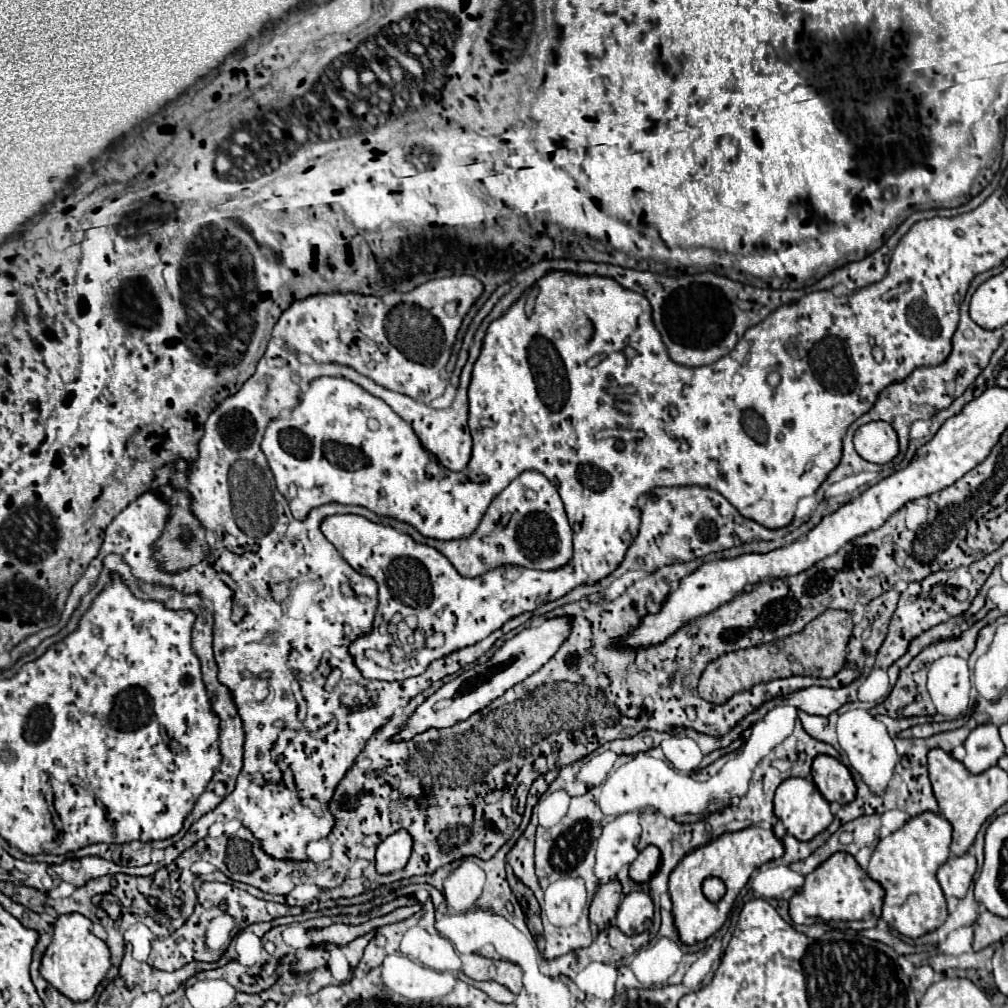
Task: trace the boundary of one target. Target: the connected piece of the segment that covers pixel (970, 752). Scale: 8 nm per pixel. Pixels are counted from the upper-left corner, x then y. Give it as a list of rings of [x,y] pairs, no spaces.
[[[992,723],[978,725],[964,741],[964,749],[964,765],[968,771],[982,773],[988,767],[996,765],[996,761],[1004,755],[1004,743],[1000,739],[998,727],[994,727]]]

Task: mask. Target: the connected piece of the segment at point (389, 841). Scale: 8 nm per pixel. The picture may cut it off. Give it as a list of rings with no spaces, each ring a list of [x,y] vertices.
[[[398,829],[394,831],[394,835],[388,835],[376,851],[376,869],[380,873],[392,873],[402,869],[408,859],[410,859],[410,851],[412,851],[412,835],[406,829]]]

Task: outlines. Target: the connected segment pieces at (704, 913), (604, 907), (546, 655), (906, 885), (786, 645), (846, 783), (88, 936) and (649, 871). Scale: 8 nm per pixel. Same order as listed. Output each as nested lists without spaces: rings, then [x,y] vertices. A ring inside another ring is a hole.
[[[746,827],[742,831],[724,833],[716,841],[710,841],[704,847],[688,853],[670,873],[670,897],[674,903],[672,913],[682,943],[694,945],[694,941],[698,943],[714,935],[724,925],[732,909],[732,903],[738,897],[740,889],[746,885],[750,873],[762,863],[782,857],[782,853],[784,853],[782,841],[774,835],[772,829],[762,829],[762,827]],[[706,877],[720,877],[726,883],[726,895],[722,897],[722,901],[710,903],[704,897],[702,881]]]
[[[618,879],[600,885],[590,905],[590,921],[600,925],[598,929],[604,929],[616,917],[620,899],[622,899],[622,885],[618,883]]]
[[[562,615],[562,617],[546,619],[538,627],[526,627],[524,631],[508,639],[486,663],[478,663],[476,667],[462,671],[456,679],[444,683],[436,693],[432,693],[424,703],[420,703],[416,711],[408,717],[408,721],[402,725],[402,729],[394,737],[390,737],[390,741],[394,743],[410,741],[428,729],[446,729],[482,711],[496,697],[504,695],[510,687],[522,683],[526,677],[530,677],[534,671],[546,665],[552,659],[552,655],[558,651],[558,647],[568,639],[572,621],[574,617]]]
[[[924,811],[906,821],[898,831],[880,839],[870,857],[868,875],[886,889],[882,917],[906,937],[920,937],[938,929],[948,917],[946,897],[936,879],[936,871],[950,855],[950,837],[952,827],[942,815]]]
[[[828,609],[818,619],[810,621],[800,633],[788,635],[784,639],[776,639],[772,643],[764,643],[758,647],[748,647],[742,651],[726,653],[708,663],[700,677],[698,693],[702,699],[710,703],[726,703],[734,693],[750,689],[758,683],[766,683],[780,677],[790,677],[794,673],[812,675],[812,677],[832,677],[846,663],[846,645],[852,633],[852,617],[848,611]],[[794,661],[800,665],[800,671],[794,671]]]
[[[818,755],[812,763],[812,781],[826,801],[838,801],[842,805],[854,801],[856,785],[844,763],[830,755]]]
[[[78,913],[60,915],[54,925],[54,937],[48,945],[40,973],[42,977],[56,987],[60,993],[64,993],[72,1001],[86,1001],[94,995],[100,981],[106,977],[110,969],[110,951],[102,939],[98,939],[92,933],[92,921]]]
[[[650,845],[650,847],[642,849],[640,855],[634,859],[634,863],[630,865],[630,877],[636,883],[646,883],[652,879],[658,865],[660,865],[660,851],[658,851],[658,847]]]

